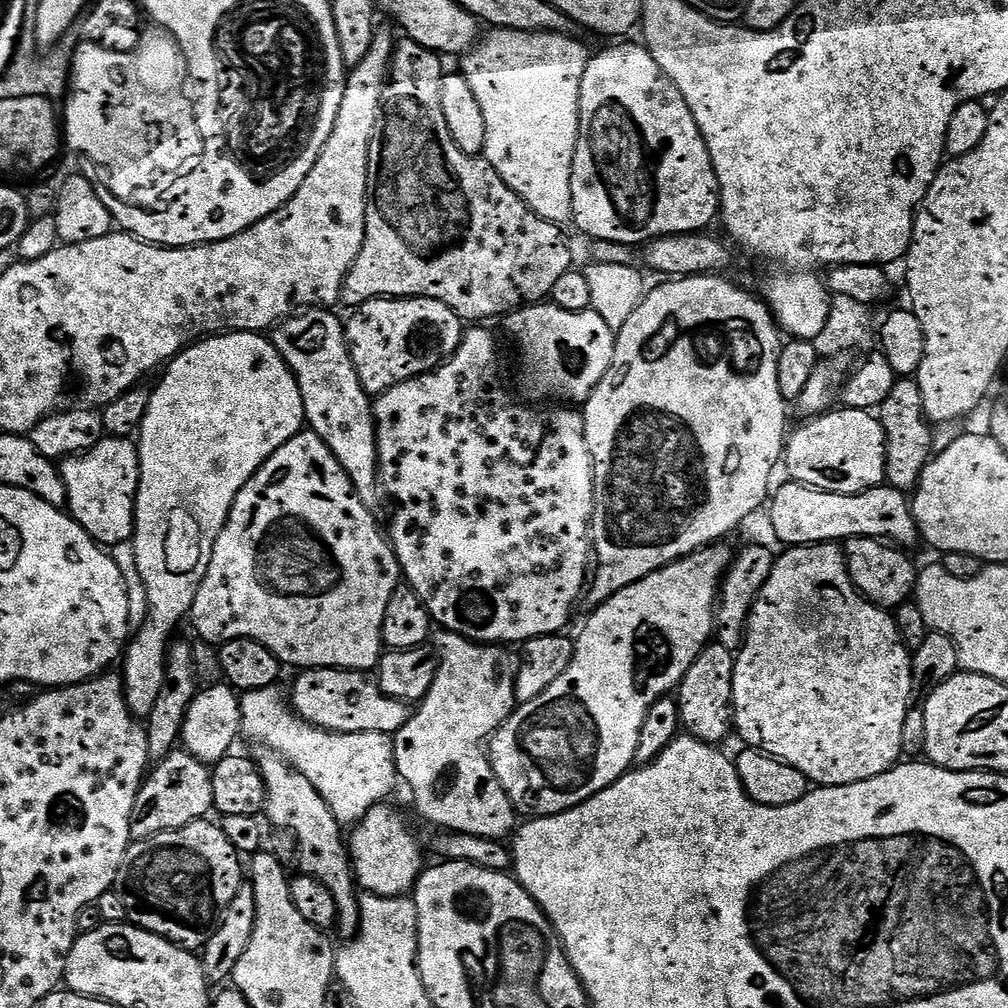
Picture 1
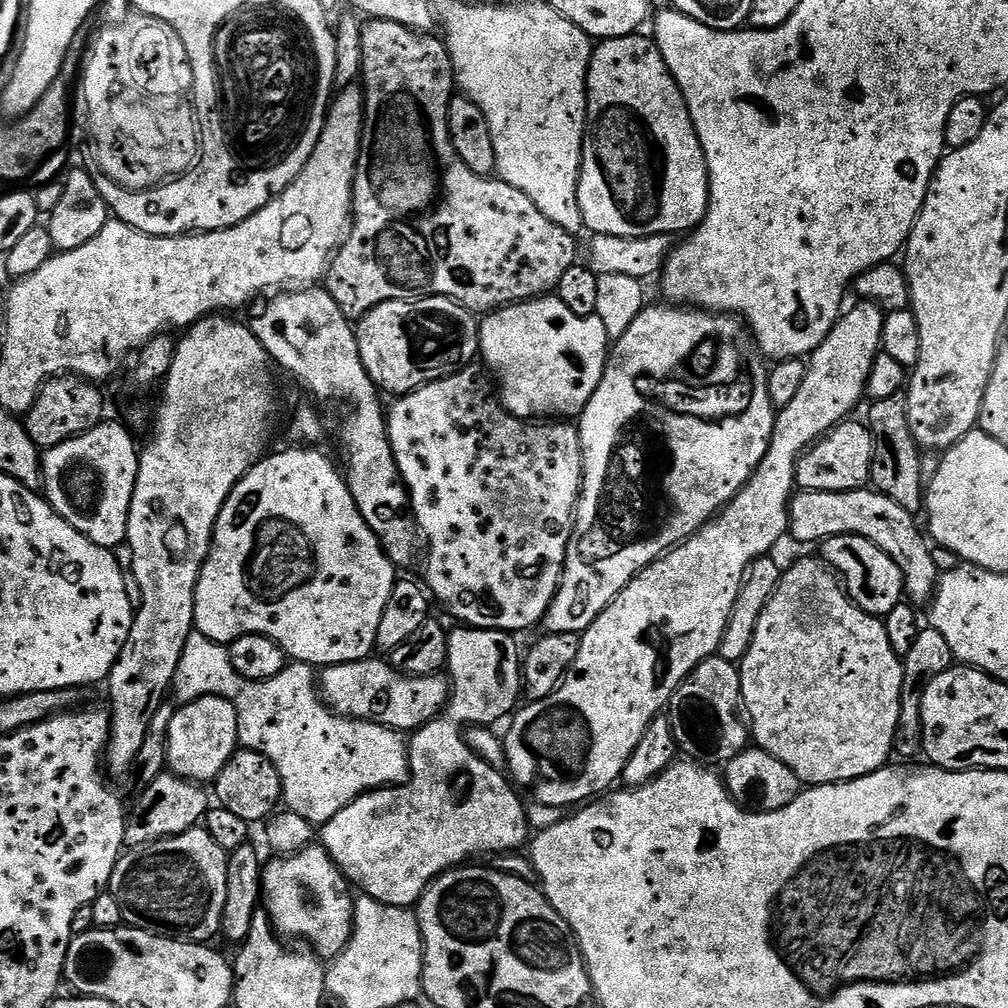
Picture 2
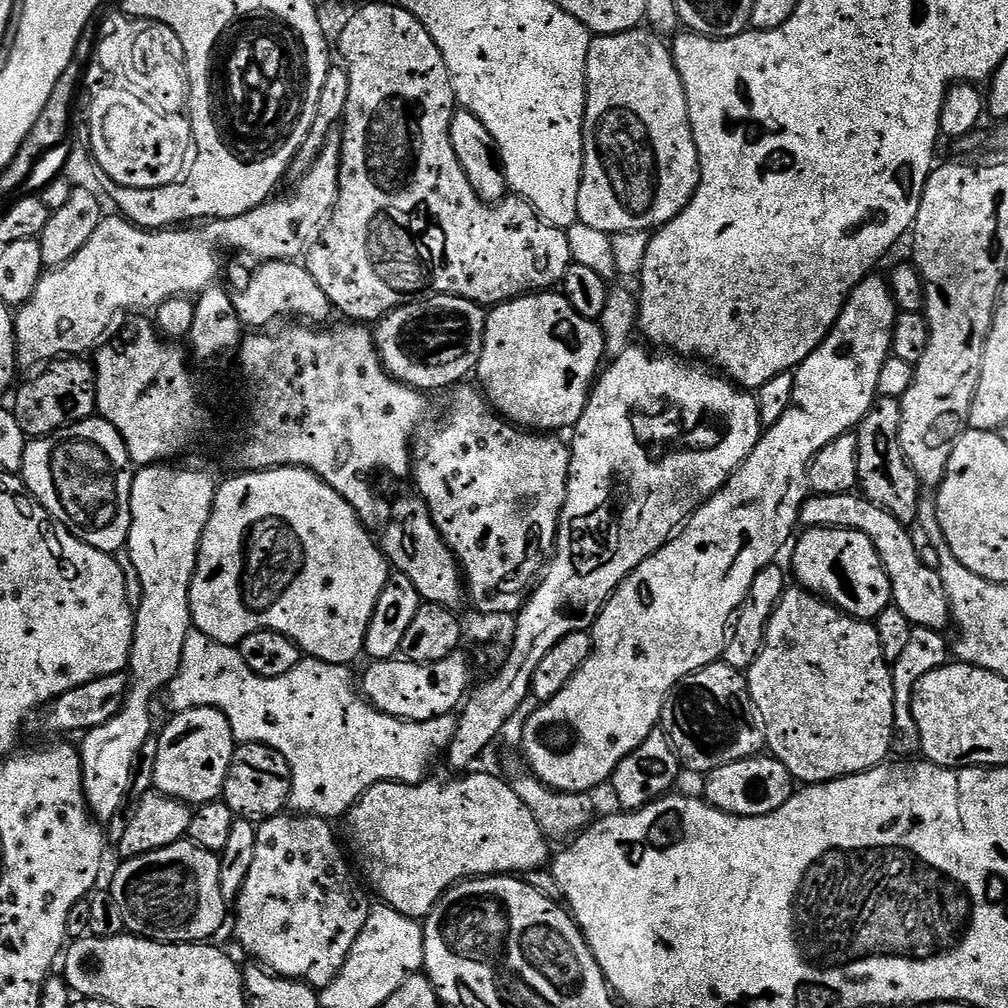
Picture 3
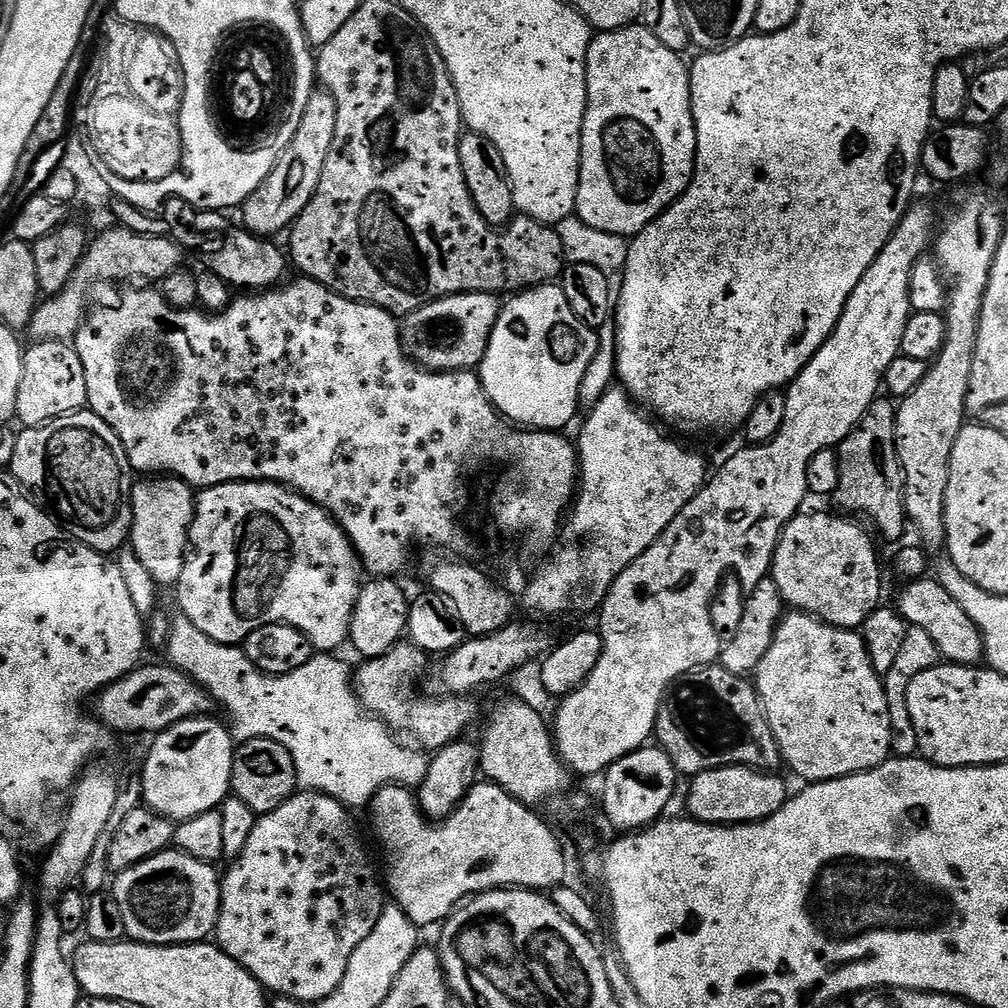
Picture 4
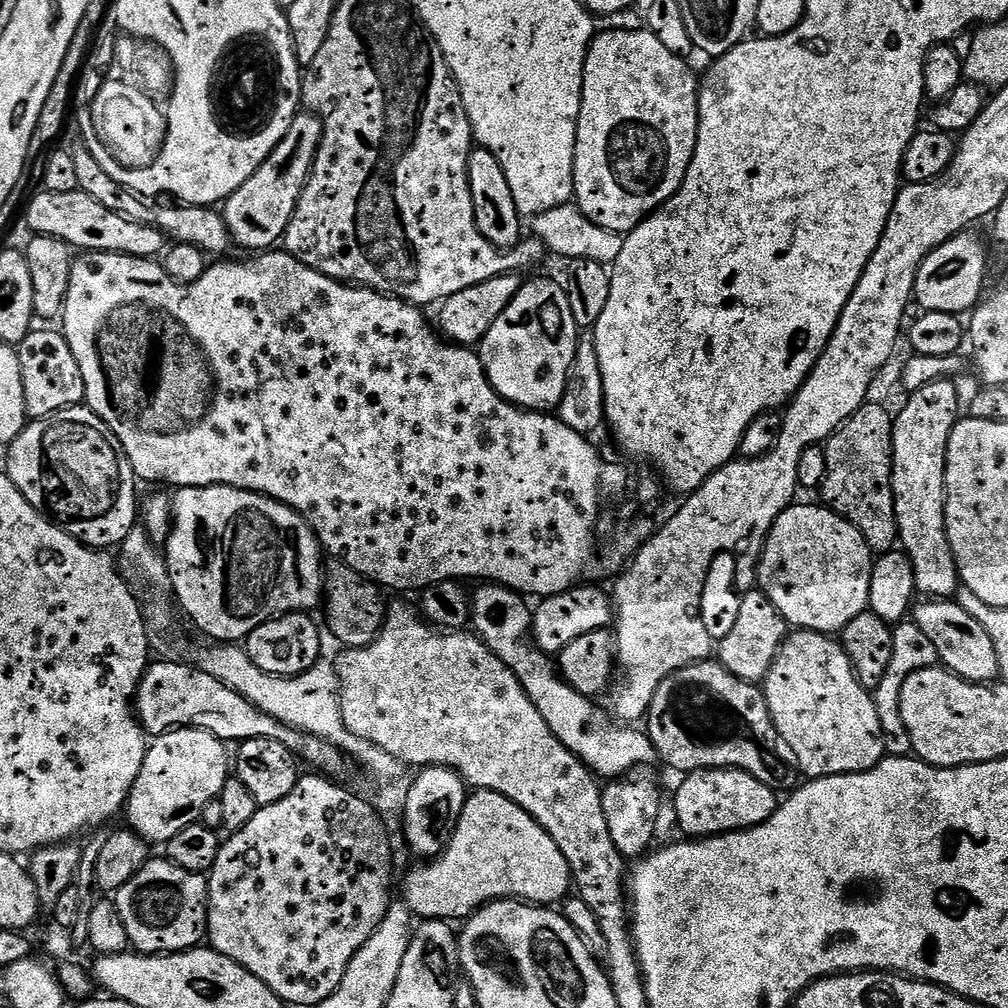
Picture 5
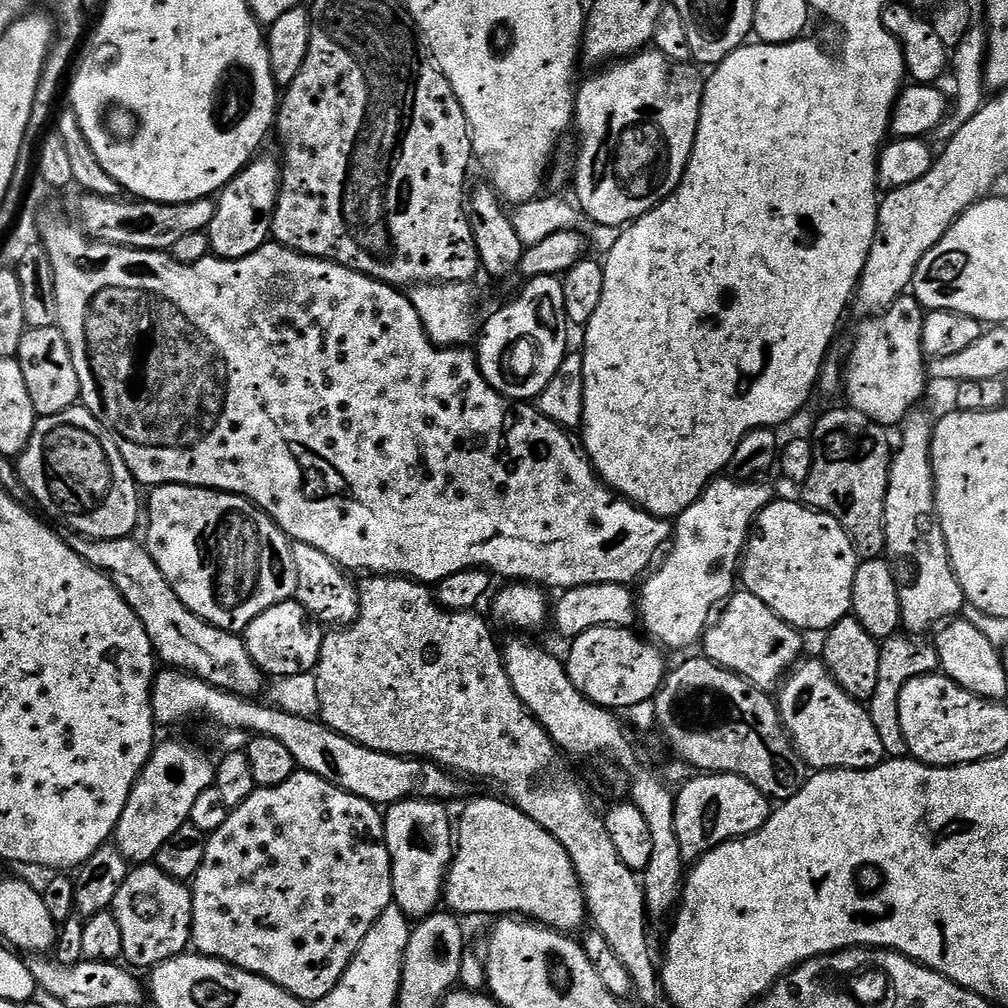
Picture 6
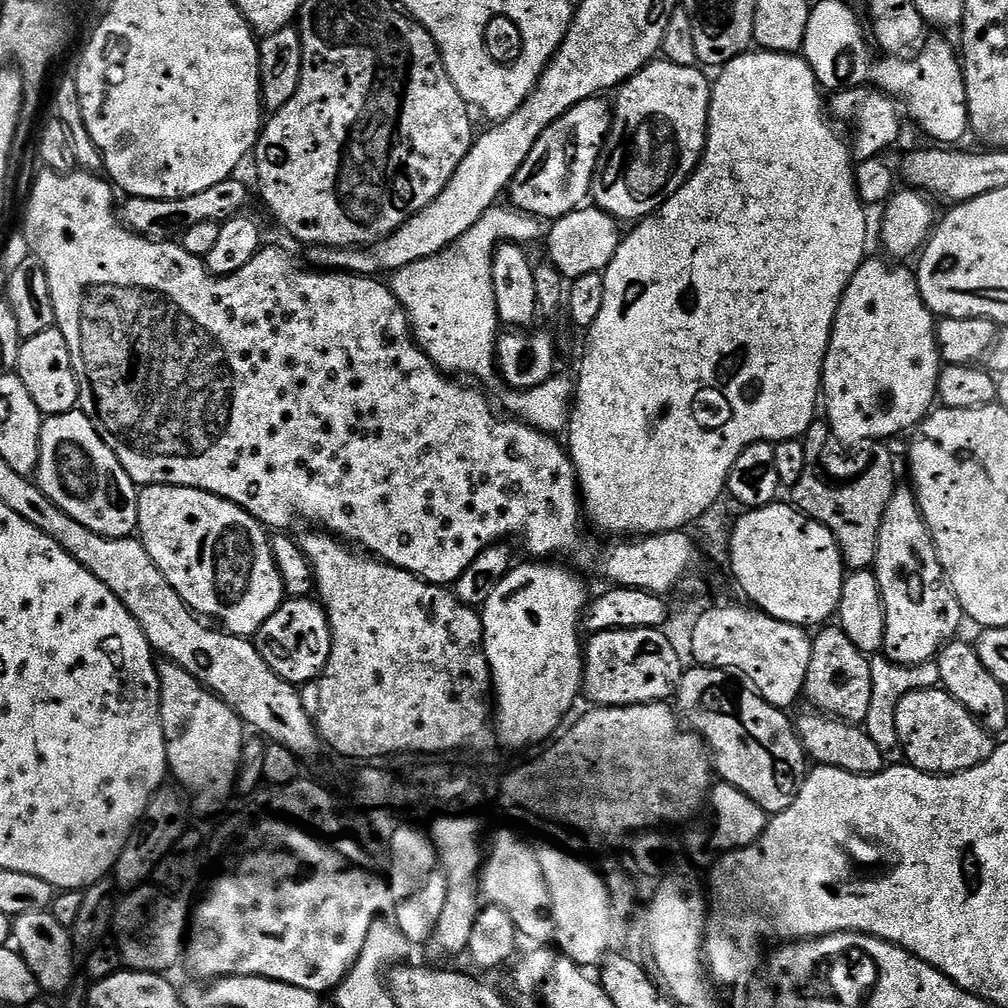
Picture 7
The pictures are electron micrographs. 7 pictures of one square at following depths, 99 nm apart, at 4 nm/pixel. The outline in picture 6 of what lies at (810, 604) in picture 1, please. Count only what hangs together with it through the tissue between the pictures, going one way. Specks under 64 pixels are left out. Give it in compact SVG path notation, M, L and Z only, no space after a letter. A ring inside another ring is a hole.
M823 663L803 664L783 681L778 707L780 720L805 765L812 770L852 768L863 772L884 763L882 738L878 738L878 730L874 730L867 707L833 680Z

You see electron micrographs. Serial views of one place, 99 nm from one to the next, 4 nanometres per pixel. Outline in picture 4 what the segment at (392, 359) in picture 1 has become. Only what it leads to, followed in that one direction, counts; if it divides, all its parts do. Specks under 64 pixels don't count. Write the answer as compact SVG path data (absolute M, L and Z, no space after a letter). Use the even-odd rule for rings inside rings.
M460 292L456 296L443 296L441 300L431 300L418 310L407 313L400 324L400 341L404 351L430 372L467 372L479 369L490 342L490 334L500 317L502 300L491 292Z

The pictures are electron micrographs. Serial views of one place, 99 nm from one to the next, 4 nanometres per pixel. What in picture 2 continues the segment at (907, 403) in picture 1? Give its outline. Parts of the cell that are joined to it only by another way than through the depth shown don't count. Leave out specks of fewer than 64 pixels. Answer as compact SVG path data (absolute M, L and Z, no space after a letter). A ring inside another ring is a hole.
M895 396L871 401L870 407L872 409L868 412L866 423L871 428L876 441L871 483L875 491L894 498L894 502L898 502L902 510L913 514L923 513L926 508L926 491L921 485L921 467L919 466L922 449L910 430L908 405L900 396Z

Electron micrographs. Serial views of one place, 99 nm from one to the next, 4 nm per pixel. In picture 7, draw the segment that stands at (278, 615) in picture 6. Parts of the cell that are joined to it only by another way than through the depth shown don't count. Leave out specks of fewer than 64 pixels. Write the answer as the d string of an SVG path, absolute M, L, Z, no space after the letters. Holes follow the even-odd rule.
M308 598L285 599L280 608L274 610L274 614L270 614L270 618L266 618L266 622L262 622L258 629L258 635L260 635L258 647L261 654L266 658L266 662L285 680L293 682L315 681L323 672L332 649L332 625L328 622L328 613L323 603L317 602L315 599L313 599L314 601L306 599Z

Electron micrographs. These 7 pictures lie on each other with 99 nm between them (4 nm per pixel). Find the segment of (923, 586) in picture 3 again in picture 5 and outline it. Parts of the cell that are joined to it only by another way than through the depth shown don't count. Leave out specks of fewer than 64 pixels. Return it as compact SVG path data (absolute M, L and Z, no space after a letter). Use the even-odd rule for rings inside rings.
M924 598L919 602L920 605L917 603L911 609L910 619L913 624L922 626L923 632L930 637L930 642L934 642L934 650L938 650L939 663L943 667L953 672L955 676L969 680L971 684L987 684L999 677L1000 667L998 666L998 654L994 654L994 642L990 642L990 634L982 630L982 622L978 622L978 618L966 614L966 610L962 610L960 603L952 598Z

